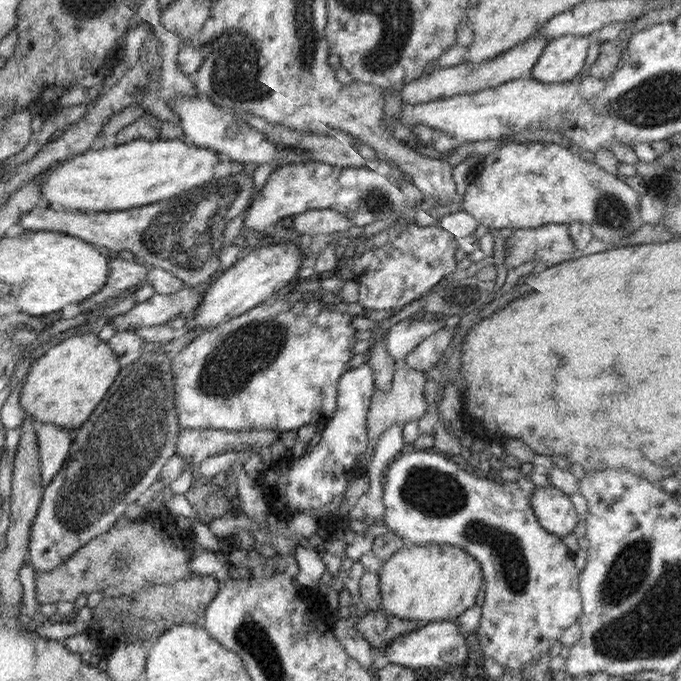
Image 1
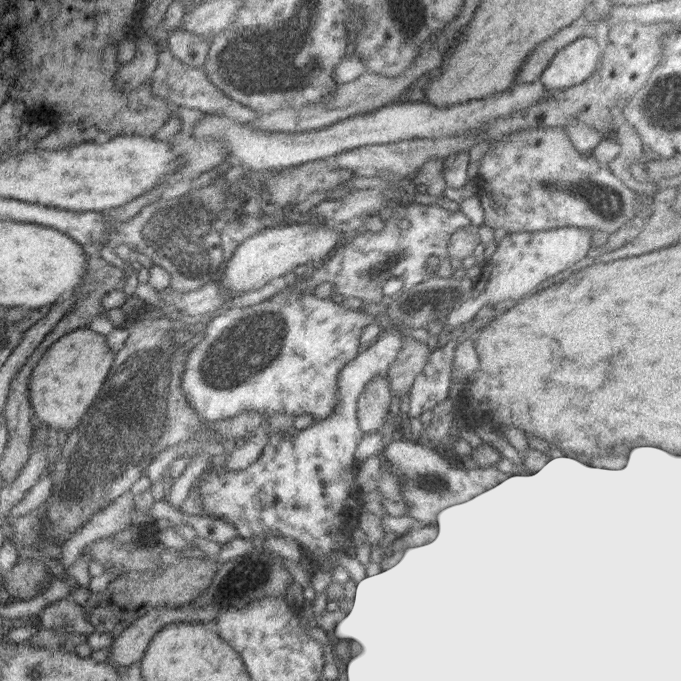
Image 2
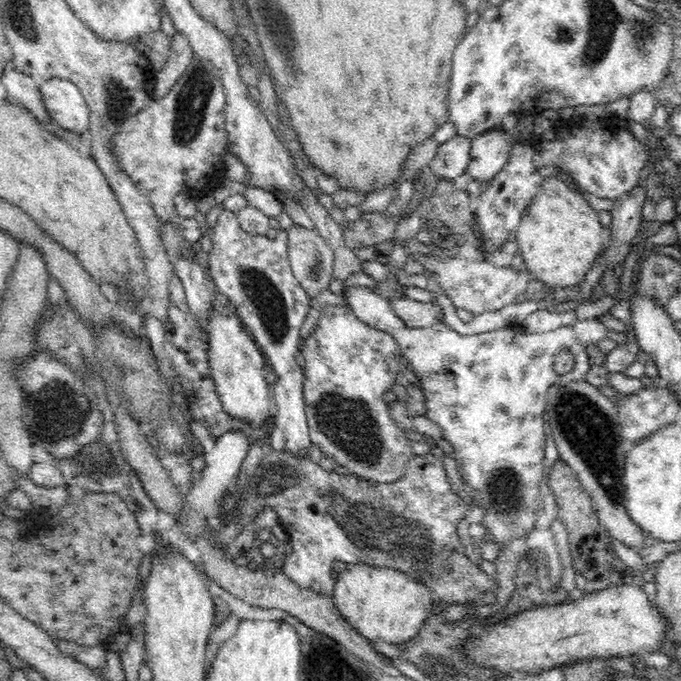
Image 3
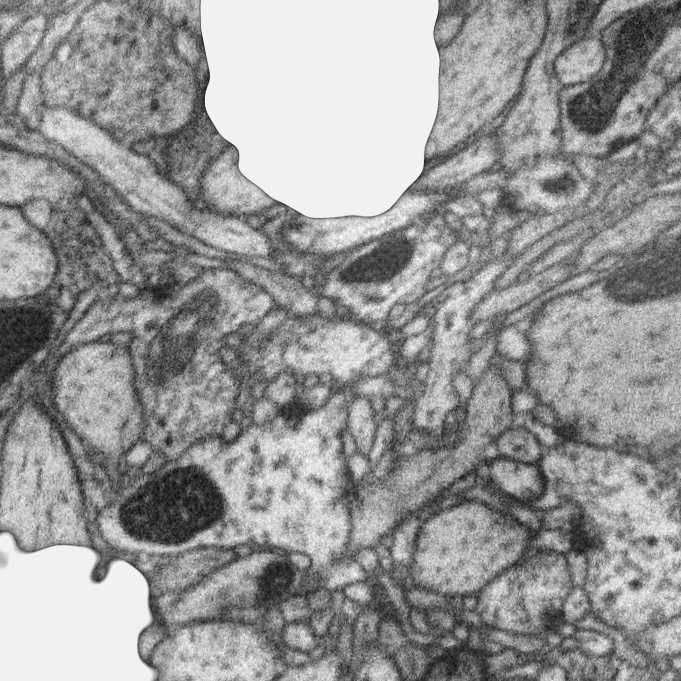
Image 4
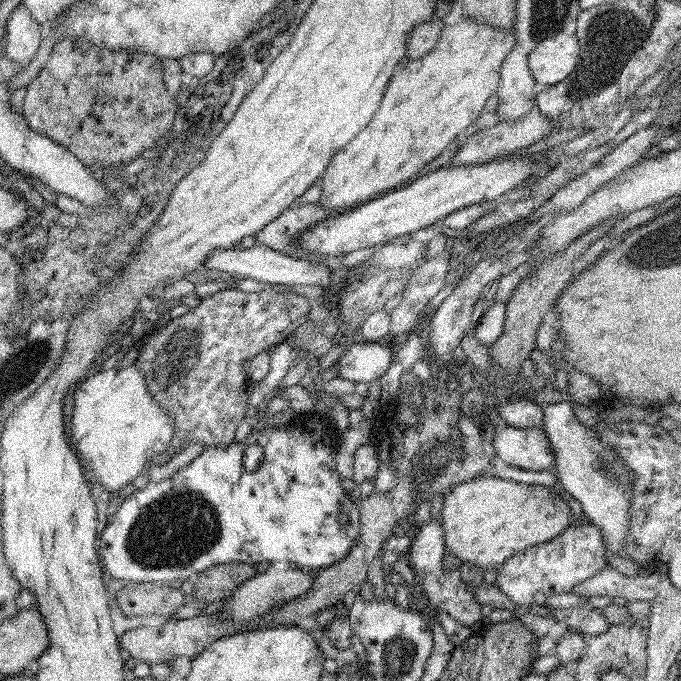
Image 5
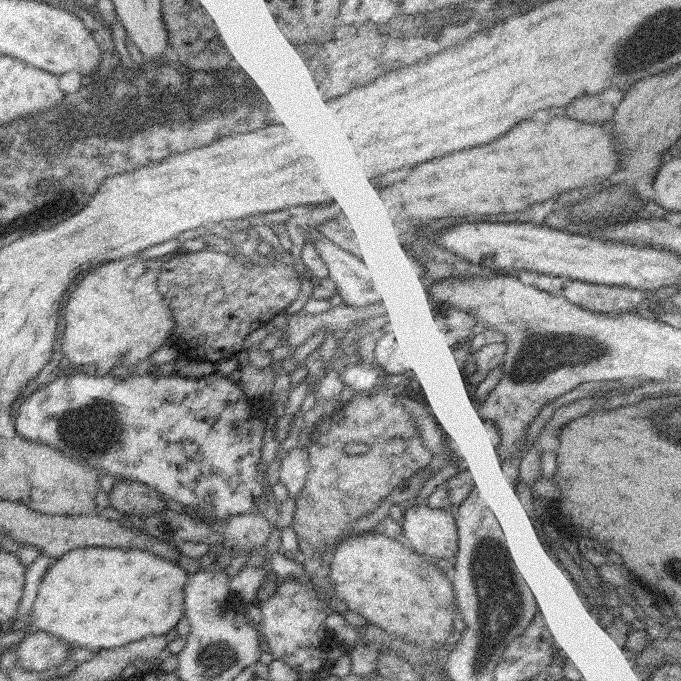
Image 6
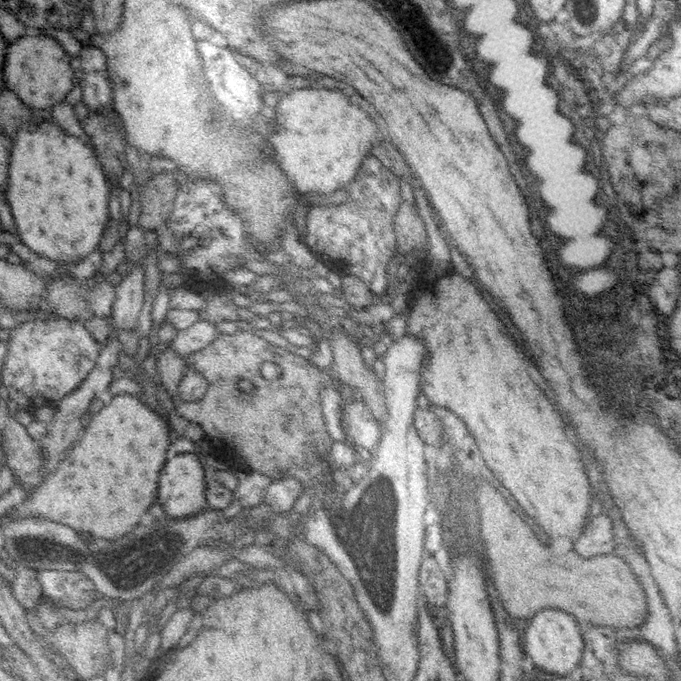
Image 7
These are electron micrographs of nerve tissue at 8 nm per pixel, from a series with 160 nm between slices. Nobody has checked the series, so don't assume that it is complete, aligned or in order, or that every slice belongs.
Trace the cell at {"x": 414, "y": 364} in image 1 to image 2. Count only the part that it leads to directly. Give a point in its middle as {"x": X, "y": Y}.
{"x": 522, "y": 261}

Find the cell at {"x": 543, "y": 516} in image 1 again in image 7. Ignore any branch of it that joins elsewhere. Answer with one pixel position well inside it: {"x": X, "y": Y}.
{"x": 182, "y": 482}

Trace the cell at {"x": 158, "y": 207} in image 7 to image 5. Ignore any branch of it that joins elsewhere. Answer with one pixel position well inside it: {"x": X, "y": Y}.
{"x": 217, "y": 584}

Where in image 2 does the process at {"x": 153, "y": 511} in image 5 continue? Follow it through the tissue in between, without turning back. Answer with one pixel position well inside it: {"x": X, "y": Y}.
{"x": 304, "y": 487}

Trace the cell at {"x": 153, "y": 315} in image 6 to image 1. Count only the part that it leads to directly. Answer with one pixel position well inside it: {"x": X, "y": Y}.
{"x": 63, "y": 388}

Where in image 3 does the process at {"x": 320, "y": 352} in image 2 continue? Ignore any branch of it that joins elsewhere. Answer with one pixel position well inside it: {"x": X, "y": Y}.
{"x": 350, "y": 370}

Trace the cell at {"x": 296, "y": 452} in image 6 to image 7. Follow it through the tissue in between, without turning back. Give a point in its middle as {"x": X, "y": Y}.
{"x": 202, "y": 333}

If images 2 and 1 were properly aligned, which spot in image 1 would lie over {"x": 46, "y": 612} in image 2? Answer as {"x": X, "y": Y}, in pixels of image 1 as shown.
{"x": 54, "y": 617}

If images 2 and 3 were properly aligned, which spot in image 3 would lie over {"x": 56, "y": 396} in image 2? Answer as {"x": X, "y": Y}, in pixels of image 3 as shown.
{"x": 394, "y": 625}

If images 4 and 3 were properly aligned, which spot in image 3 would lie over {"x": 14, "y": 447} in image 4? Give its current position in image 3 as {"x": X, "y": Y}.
{"x": 444, "y": 668}

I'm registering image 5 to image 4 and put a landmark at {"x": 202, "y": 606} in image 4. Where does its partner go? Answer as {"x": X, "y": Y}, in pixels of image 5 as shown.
{"x": 216, "y": 627}

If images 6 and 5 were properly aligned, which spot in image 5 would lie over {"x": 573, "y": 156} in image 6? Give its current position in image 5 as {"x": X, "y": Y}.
{"x": 446, "y": 90}

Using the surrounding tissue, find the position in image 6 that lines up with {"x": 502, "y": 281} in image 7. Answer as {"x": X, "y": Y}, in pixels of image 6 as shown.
{"x": 302, "y": 178}

